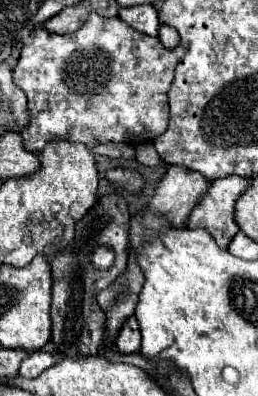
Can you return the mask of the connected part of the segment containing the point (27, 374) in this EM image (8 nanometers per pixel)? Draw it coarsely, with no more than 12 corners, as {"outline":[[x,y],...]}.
{"outline":[[34,351],[20,365],[18,375],[34,379],[56,363],[56,357]]}

